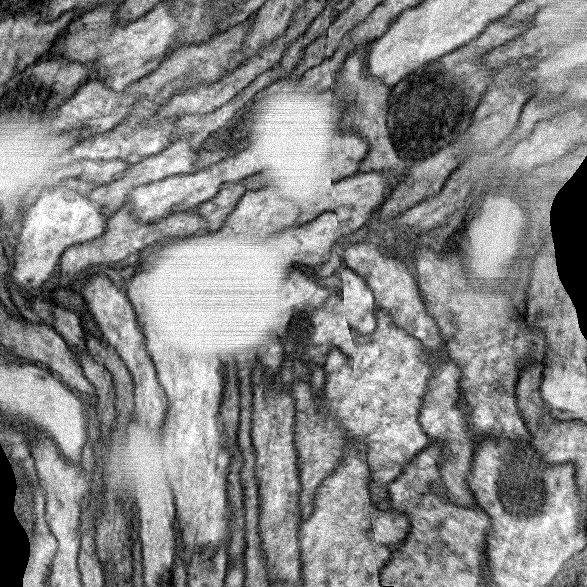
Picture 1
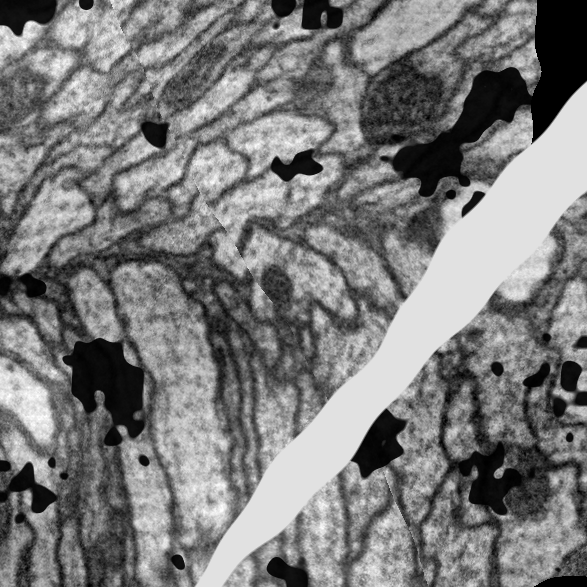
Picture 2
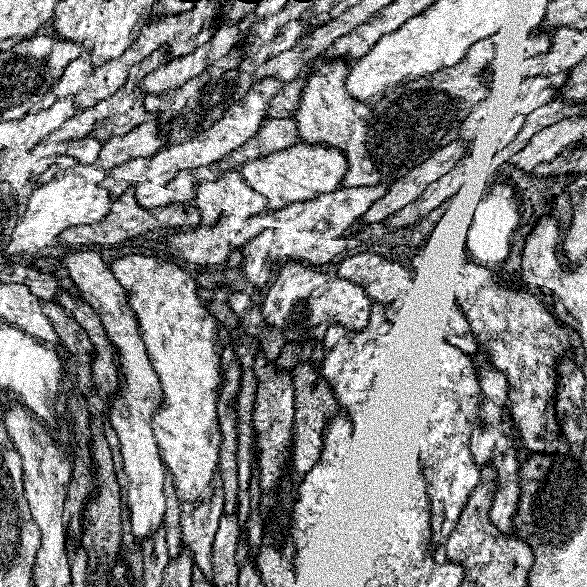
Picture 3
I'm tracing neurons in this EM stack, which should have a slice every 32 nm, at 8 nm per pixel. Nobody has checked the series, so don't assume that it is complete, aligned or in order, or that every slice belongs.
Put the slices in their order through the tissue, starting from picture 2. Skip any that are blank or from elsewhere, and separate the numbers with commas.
2, 1, 3

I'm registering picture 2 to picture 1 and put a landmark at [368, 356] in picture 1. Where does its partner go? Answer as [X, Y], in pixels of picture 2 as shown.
[357, 343]

